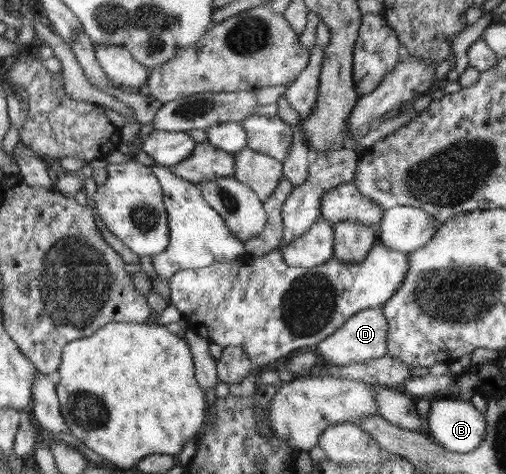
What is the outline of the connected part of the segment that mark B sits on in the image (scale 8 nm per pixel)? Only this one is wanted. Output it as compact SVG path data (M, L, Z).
M450 398L435 399L431 402L429 417L427 418L427 435L446 450L453 453L475 451L484 442L486 433L486 414L479 412L471 400Z

